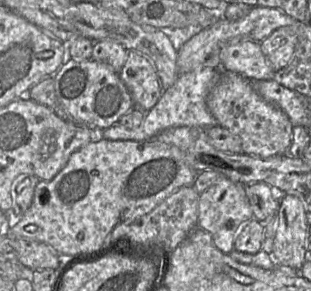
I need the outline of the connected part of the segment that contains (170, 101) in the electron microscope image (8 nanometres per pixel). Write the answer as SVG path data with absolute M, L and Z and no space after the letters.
M202 68L179 74L174 84L163 91L156 105L145 113L144 120L138 128L126 128L115 124L102 131L102 138L111 141L146 141L172 127L194 126L207 129L217 125L207 108L206 100L211 89L219 82L221 71Z

